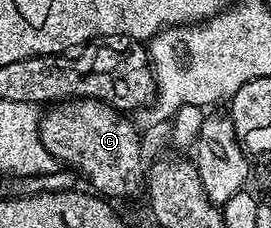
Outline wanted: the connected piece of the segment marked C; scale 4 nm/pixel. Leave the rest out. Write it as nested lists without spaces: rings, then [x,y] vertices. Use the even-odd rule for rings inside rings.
[[[64,100],[56,102],[39,117],[39,137],[53,154],[60,165],[68,164],[75,172],[80,172],[98,195],[104,198],[111,196],[131,196],[142,189],[145,184],[145,162],[143,164],[143,148],[139,145],[141,132],[126,115],[120,114],[109,104],[100,100]]]

